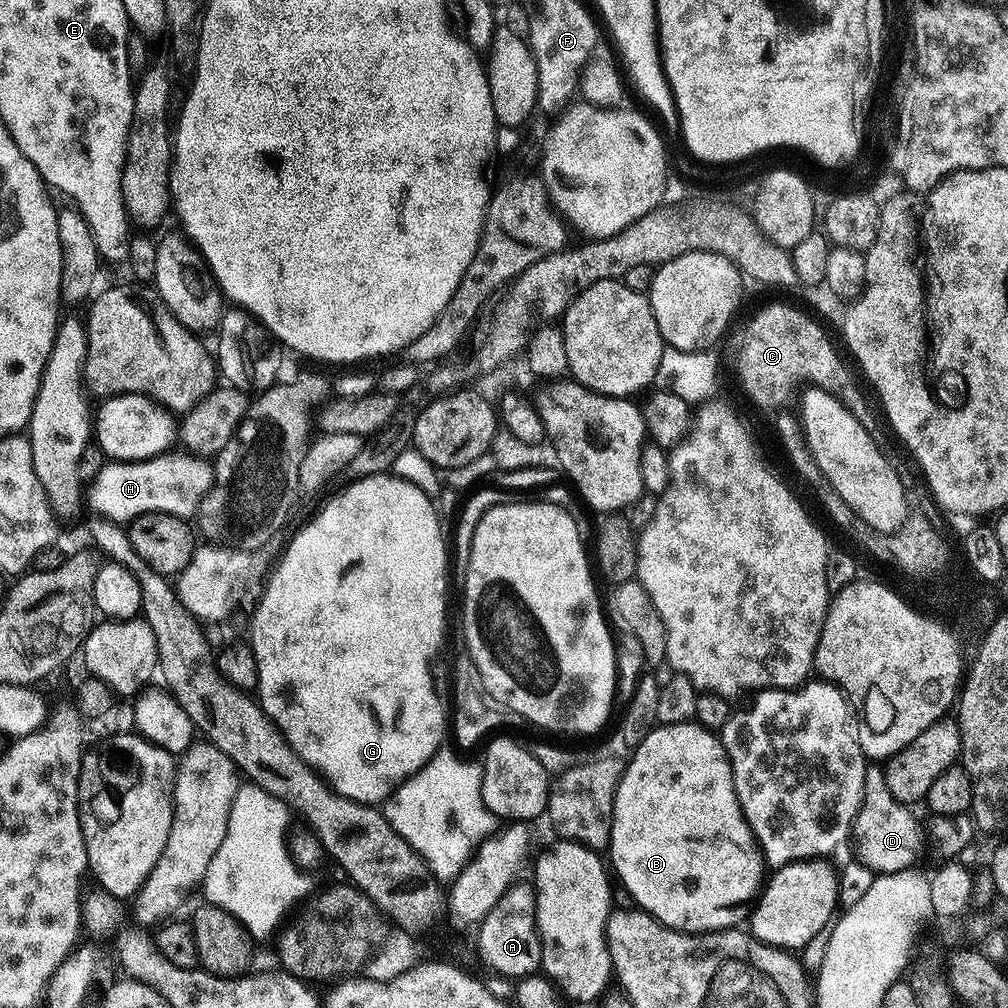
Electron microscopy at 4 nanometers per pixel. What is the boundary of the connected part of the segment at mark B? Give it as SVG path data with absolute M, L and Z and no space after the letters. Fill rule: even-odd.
M695 722L661 724L653 728L650 734L646 734L646 738L642 738L638 747L631 749L630 755L632 755L632 761L629 759L625 763L624 773L620 776L620 781L616 787L614 810L612 811L612 840L606 849L607 855L612 855L610 868L615 879L616 876L620 879L617 881L632 895L633 901L643 911L649 912L655 920L659 920L661 924L679 932L720 932L724 928L743 925L750 912L749 905L757 899L758 893L765 883L766 865L760 846L756 842L756 835L750 830L742 806L738 802L738 794L734 790L732 767L719 735L713 729L703 728Z

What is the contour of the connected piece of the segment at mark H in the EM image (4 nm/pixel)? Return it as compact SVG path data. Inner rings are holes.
M169 450L163 452L161 456L152 456L148 460L105 462L98 470L97 476L87 485L87 507L92 507L97 512L95 514L97 517L117 522L131 522L135 516L141 516L147 512L169 512L185 518L195 517L196 511L200 509L202 498L212 485L214 468L203 455L193 454L188 450L176 451Z

